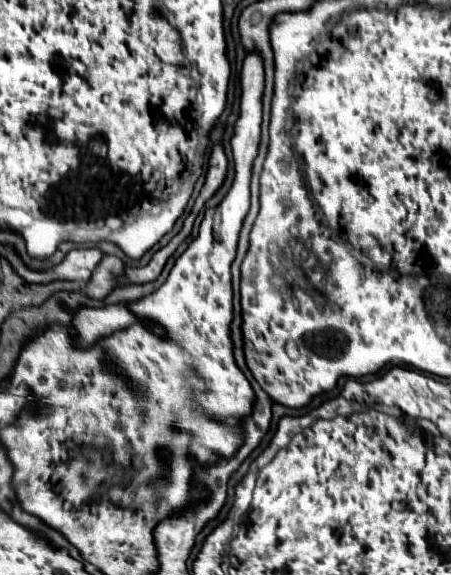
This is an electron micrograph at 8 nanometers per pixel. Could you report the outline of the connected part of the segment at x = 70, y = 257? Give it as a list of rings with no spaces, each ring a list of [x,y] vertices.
[[[75,248],[57,266],[57,280],[87,282],[101,258],[103,252],[99,248]]]

